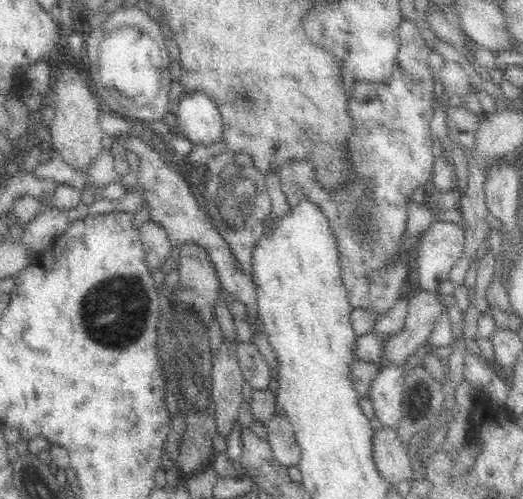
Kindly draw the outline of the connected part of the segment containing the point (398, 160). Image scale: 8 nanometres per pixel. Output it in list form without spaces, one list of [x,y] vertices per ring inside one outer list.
[[[403,20],[400,24],[400,47],[393,69],[393,78],[387,84],[355,84],[355,90],[348,94],[349,115],[355,121],[353,136],[348,139],[349,161],[353,165],[353,171],[358,178],[366,178],[372,188],[372,195],[363,195],[361,183],[351,183],[340,193],[329,193],[323,189],[315,179],[314,166],[311,160],[293,160],[278,168],[280,186],[284,192],[288,205],[295,206],[295,202],[306,196],[310,198],[327,215],[333,227],[333,235],[337,239],[337,247],[342,269],[343,282],[349,293],[349,304],[352,309],[369,310],[379,320],[401,298],[403,286],[408,279],[408,273],[412,269],[408,263],[407,255],[403,254],[396,264],[389,264],[389,260],[397,260],[397,248],[405,243],[405,252],[413,246],[417,246],[415,235],[407,235],[407,205],[411,203],[410,197],[417,186],[425,185],[428,178],[432,177],[432,169],[435,164],[432,152],[432,130],[430,123],[434,116],[434,103],[432,101],[434,82],[428,69],[427,58],[430,50],[425,45],[417,26],[409,20]]]

